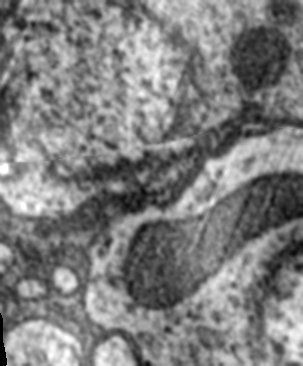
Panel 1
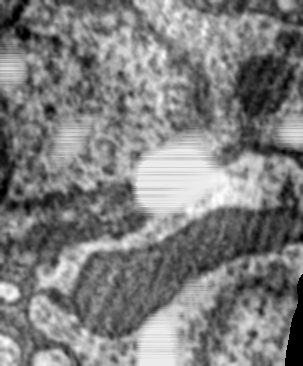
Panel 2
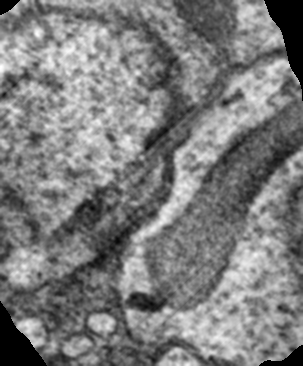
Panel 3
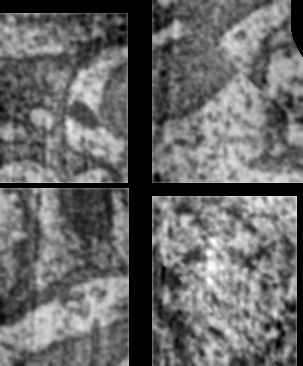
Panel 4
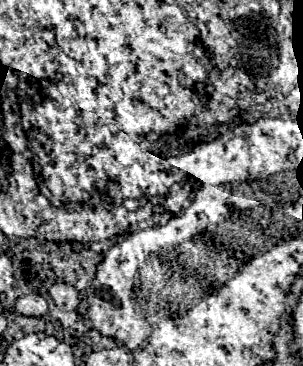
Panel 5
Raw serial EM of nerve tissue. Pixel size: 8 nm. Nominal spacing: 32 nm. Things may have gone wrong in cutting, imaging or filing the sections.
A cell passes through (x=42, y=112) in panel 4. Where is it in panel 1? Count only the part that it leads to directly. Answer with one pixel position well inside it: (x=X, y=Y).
(x=67, y=281)

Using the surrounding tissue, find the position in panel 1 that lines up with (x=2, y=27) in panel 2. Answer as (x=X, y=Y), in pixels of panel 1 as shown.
(x=0, y=17)

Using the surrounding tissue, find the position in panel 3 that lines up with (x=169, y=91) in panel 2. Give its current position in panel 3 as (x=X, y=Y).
(x=128, y=61)

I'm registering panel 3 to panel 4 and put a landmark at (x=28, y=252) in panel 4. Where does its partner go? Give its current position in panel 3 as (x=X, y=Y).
(x=175, y=78)

